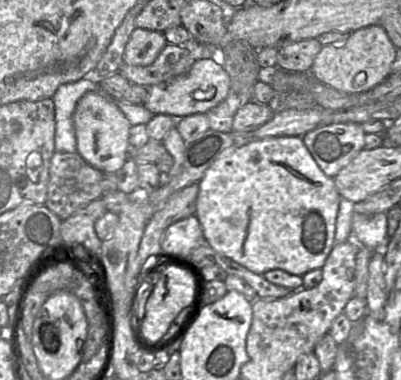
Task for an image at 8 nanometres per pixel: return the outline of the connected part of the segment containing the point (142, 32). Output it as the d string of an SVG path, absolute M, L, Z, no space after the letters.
M136 27L125 47L124 63L133 66L149 66L167 43L162 32Z

